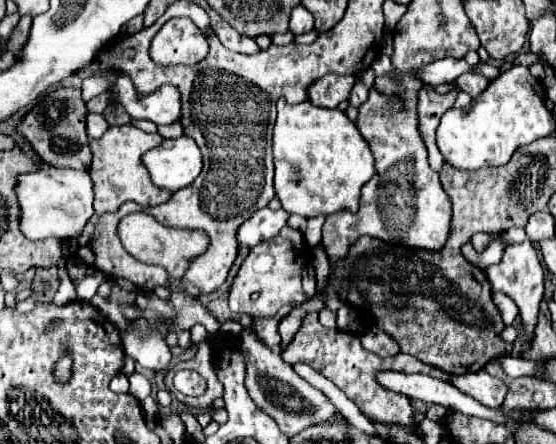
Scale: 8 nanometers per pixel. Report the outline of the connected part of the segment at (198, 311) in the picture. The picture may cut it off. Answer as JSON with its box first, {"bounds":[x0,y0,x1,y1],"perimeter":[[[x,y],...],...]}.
{"bounds":[170,291,220,333],"perimeter":[[[174,291],[170,303],[178,311],[178,317],[176,317],[178,329],[192,329],[196,323],[202,323],[208,333],[216,333],[220,329],[220,323],[208,313],[208,309],[198,299],[182,291]]]}

